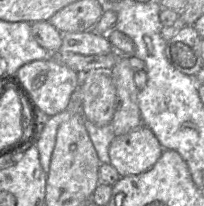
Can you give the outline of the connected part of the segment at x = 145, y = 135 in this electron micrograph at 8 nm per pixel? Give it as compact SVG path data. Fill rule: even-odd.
M142 124L114 137L109 146L110 164L120 177L137 175L150 169L163 150L152 130Z

